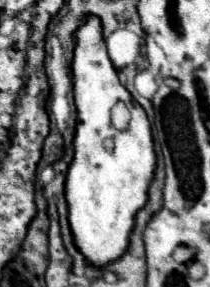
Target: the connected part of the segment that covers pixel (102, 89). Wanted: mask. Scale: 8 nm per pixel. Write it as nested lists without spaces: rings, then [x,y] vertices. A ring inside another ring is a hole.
[[[87,16],[85,24],[81,24],[75,32],[75,40],[77,46],[71,72],[77,122],[73,160],[67,168],[65,180],[65,200],[75,246],[85,256],[89,266],[103,270],[129,250],[135,216],[149,202],[149,186],[155,178],[157,158],[147,114],[119,82],[117,70],[107,56],[107,46],[101,36],[101,22],[95,16]],[[117,102],[123,102],[131,112],[131,122],[125,132],[117,132],[109,124],[111,108]]]

